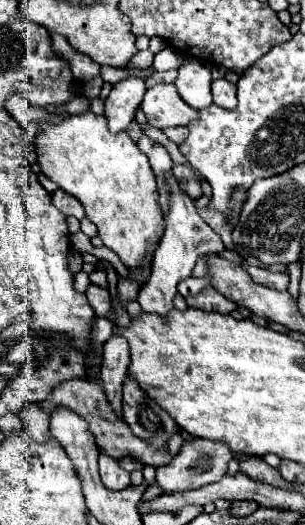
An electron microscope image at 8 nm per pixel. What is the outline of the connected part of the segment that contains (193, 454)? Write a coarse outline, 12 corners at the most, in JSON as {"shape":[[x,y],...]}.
{"shape":[[193,438],[157,468],[165,494],[201,488],[227,472],[227,444]]}

